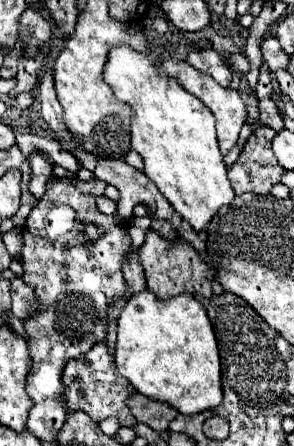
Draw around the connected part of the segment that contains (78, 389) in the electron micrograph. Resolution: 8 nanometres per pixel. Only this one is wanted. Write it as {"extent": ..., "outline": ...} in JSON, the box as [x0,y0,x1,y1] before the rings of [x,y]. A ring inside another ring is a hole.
{"extent":[63,342,137,428],"outline":[[[103,342],[95,344],[95,348],[91,348],[91,352],[87,352],[87,356],[83,356],[83,360],[69,360],[67,368],[63,370],[63,382],[67,384],[67,408],[69,410],[83,410],[87,412],[93,420],[101,422],[105,418],[117,418],[121,426],[129,426],[133,428],[137,424],[137,420],[133,418],[133,414],[129,412],[125,400],[129,394],[135,392],[133,384],[119,376],[113,358],[107,354],[107,346]]]}

